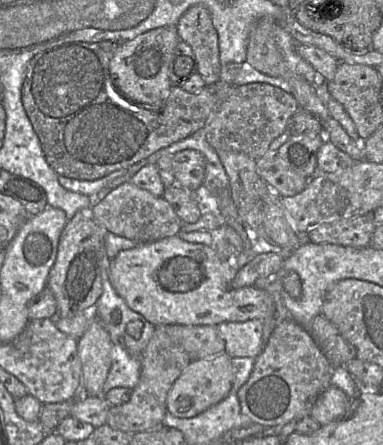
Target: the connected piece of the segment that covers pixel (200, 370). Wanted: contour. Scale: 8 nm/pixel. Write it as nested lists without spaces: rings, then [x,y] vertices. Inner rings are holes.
[[[223,353],[208,359],[193,360],[170,389],[166,409],[175,417],[191,418],[225,399],[234,380],[232,358]]]

